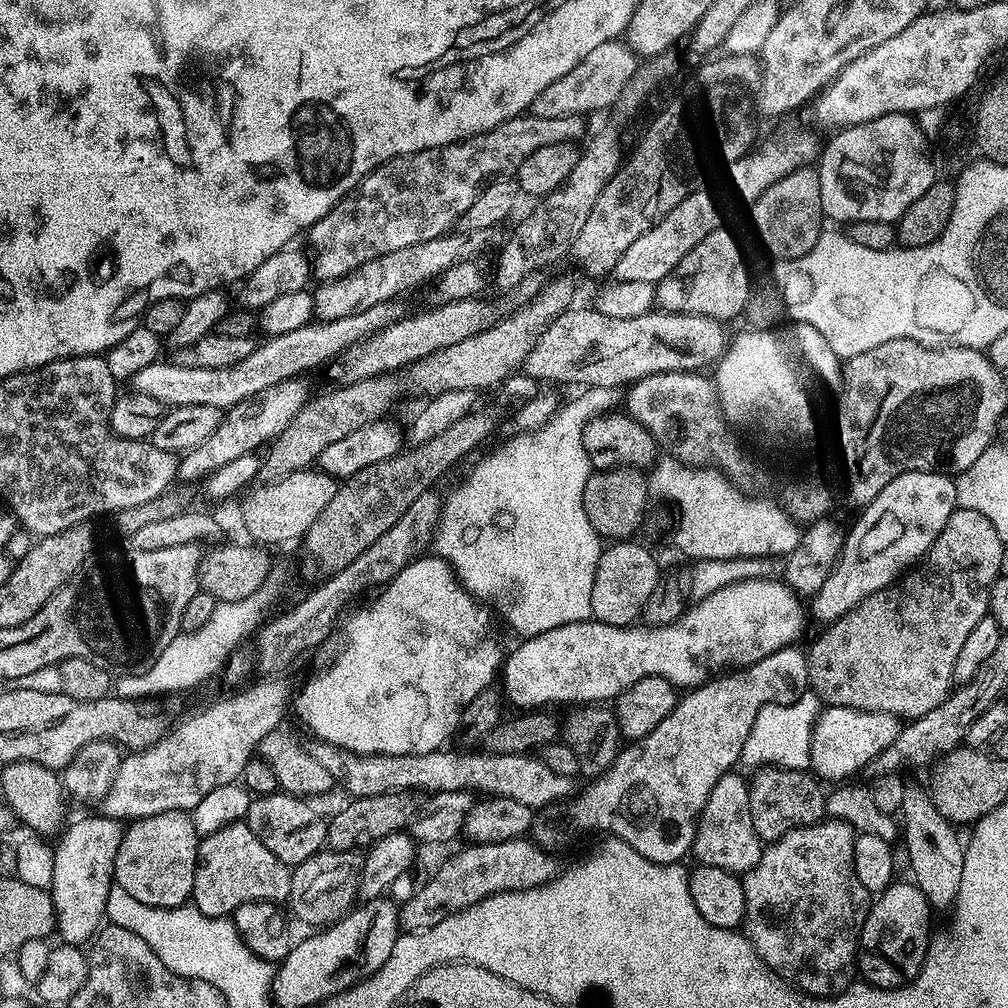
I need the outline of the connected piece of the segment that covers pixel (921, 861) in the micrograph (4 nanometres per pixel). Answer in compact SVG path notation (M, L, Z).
M905 798L899 810L902 820L902 840L908 851L908 864L912 867L911 879L926 894L933 909L951 909L956 902L958 886L962 883L962 866L964 865L965 841L960 840L957 825L933 806L931 799L912 800Z

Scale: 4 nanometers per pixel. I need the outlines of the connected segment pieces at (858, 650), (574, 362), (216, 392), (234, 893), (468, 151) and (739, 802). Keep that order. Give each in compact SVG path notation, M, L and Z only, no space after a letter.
M956 507L919 567L889 588L870 594L870 598L851 608L842 618L831 621L825 627L828 629L813 642L812 649L807 649L811 691L825 705L833 708L881 712L904 722L930 714L930 710L934 710L934 706L942 703L953 691L954 662L970 630L989 615L988 591L1000 577L1005 546L1005 540L998 538L998 530L994 530L986 514Z
M573 306L567 312L558 314L540 331L536 343L524 358L522 372L541 382L549 380L552 384L580 384L579 387L584 390L588 387L623 389L646 376L663 372L695 373L704 370L702 368L708 363L711 365L719 361L726 347L724 328L721 321L711 320L708 316L686 316L676 312L651 310L638 318L606 318L606 314L598 314L595 307Z
M375 311L359 312L337 320L313 322L298 330L290 330L290 334L269 336L261 339L256 349L242 358L242 362L234 362L234 366L221 366L218 370L155 362L131 377L131 387L158 398L166 406L218 406L221 410L227 410L238 402L252 399L266 390L266 386L278 386L278 382L303 377L308 374L304 372L311 368L320 368L327 360L342 355L346 350L348 352L377 327L376 315Z
M246 822L227 824L222 830L203 837L196 855L196 873L192 887L194 906L207 916L231 917L238 906L255 900L287 901L292 868L283 864L250 830Z
M525 114L522 116L515 116L506 122L502 122L502 126L494 126L494 130L486 130L477 136L471 136L465 140L459 140L453 144L447 144L445 148L431 148L430 150L422 150L421 152L406 154L405 156L394 158L393 160L387 160L381 168L373 170L353 192L343 196L342 199L340 199L340 202L334 205L319 222L312 225L310 235L312 235L312 244L316 247L316 258L314 254L315 275L317 277L320 275L320 278L336 278L345 272L351 272L353 268L357 268L366 262L370 262L374 258L378 258L380 253L385 250L401 248L402 246L410 246L414 242L426 242L430 238L438 238L439 236L445 235L445 233L447 233L449 229L457 223L458 217L462 214L466 214L466 210L470 210L470 202L472 201L473 195L480 191L485 182L499 177L501 174L511 173L513 169L515 169L516 165L522 162L522 158L526 158L526 154L534 154L534 150L538 150L538 146L570 144L573 142L583 141L585 139L584 123L586 123L586 120L585 117L582 116L567 116L566 118L538 118L531 114Z
M736 770L727 772L718 778L718 786L710 790L710 798L696 822L696 837L692 843L691 855L697 856L700 864L743 874L758 862L762 842L754 830L754 818L750 814L749 781L743 780L738 773Z

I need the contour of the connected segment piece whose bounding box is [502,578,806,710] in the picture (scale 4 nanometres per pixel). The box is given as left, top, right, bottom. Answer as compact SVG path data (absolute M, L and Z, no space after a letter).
M754 579L740 582L734 582L733 585L728 585L714 591L708 597L697 599L685 612L674 622L669 624L661 624L659 626L629 626L627 628L619 628L618 626L610 626L604 624L600 620L583 620L582 622L570 622L566 626L554 626L554 630L546 630L546 634L538 634L521 639L520 645L513 650L512 653L507 653L506 659L502 664L502 680L504 676L504 684L502 683L502 691L509 705L517 704L520 710L540 710L546 704L568 704L567 706L588 706L593 702L608 702L613 698L625 692L630 686L634 686L634 682L638 682L642 678L650 678L651 676L661 676L676 686L680 690L691 690L698 688L702 684L708 683L713 674L719 673L721 670L743 670L766 658L775 652L783 652L791 649L792 644L804 632L804 610L806 614L806 604L797 593L793 592L783 579Z

